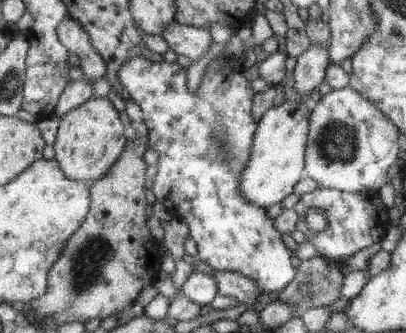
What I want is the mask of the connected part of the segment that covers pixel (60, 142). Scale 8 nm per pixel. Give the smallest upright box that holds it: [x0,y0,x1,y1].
[53,97,128,184]

